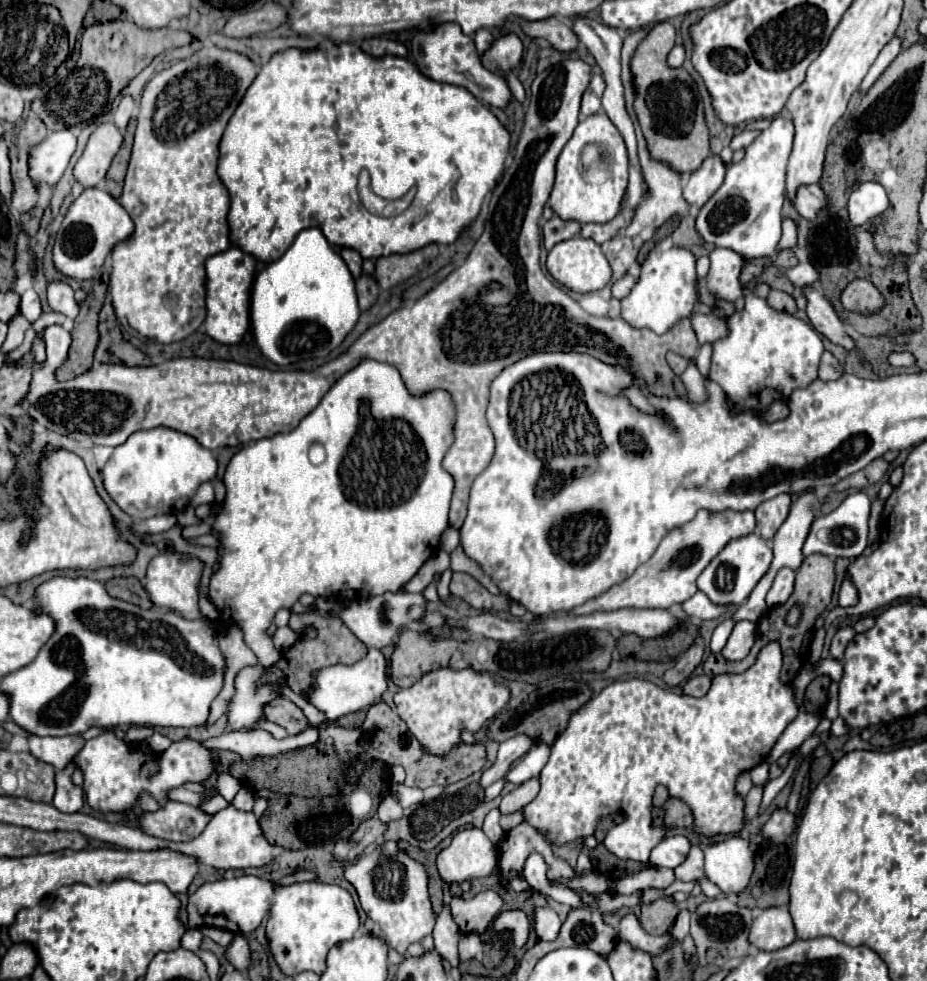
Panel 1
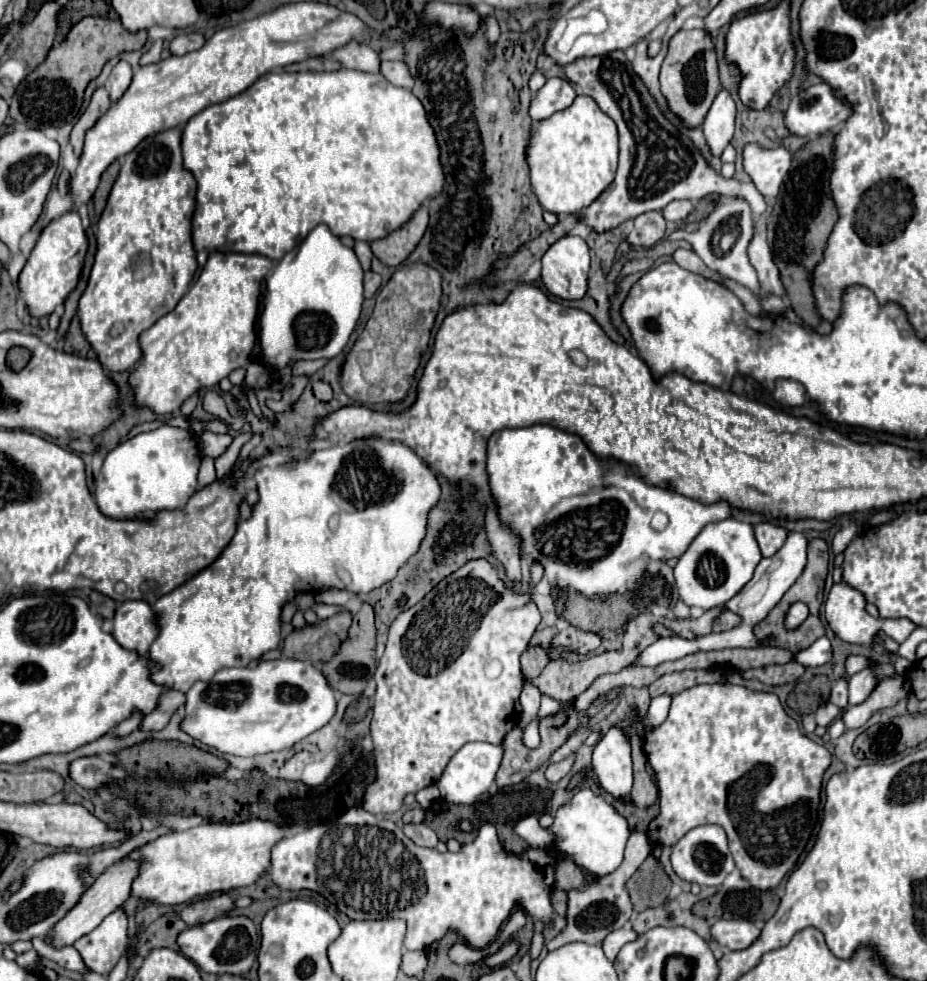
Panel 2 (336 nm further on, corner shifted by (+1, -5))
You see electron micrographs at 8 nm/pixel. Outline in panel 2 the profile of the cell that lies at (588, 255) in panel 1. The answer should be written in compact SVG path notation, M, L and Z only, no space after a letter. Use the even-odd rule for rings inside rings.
M580 236L560 238L542 256L542 284L562 300L578 300L586 294L588 270L590 252Z

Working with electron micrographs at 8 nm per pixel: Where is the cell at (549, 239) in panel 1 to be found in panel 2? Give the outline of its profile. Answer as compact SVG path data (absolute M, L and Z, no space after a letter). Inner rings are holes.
M622 50L594 58L580 58L578 62L562 68L578 92L594 98L600 110L616 122L620 134L620 162L616 178L588 208L582 210L580 222L590 224L596 232L604 232L644 212L664 210L672 200L686 198L696 202L710 192L744 198L754 214L762 214L766 210L764 196L752 182L720 178L692 140L662 114Z

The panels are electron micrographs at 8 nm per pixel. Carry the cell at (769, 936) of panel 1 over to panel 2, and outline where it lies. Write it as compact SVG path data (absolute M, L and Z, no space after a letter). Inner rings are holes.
M716 920L710 926L710 934L712 940L720 946L730 950L744 950L758 938L760 928L748 920Z

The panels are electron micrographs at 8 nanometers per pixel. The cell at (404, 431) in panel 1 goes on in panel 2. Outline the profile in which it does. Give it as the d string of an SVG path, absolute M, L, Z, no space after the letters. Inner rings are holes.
M368 438L368 440L350 442L346 446L316 450L310 458L298 460L294 464L286 464L286 466L278 466L278 468L262 468L256 474L256 482L258 482L260 500L254 506L250 520L238 522L238 530L236 530L232 542L224 548L224 552L218 556L218 560L152 604L152 610L156 614L158 636L148 650L148 662L150 662L148 666L152 668L150 680L154 684L166 686L170 690L186 692L186 690L190 690L190 686L194 682L210 680L220 668L248 666L252 660L260 658L268 650L278 648L282 606L288 600L292 600L298 592L318 592L318 590L334 586L340 590L350 590L350 592L360 594L360 592L370 592L370 590L382 586L384 582L390 582L394 578L394 574L398 572L398 566L402 566L402 562L406 562L406 558L410 558L418 550L418 546L426 534L426 514L430 512L432 506L436 506L436 502L440 498L440 484L438 484L434 472L424 464L424 460L418 454L414 454L414 450L410 450L408 446L402 446L402 442L388 442L388 440L380 440L380 438ZM154 664L158 664L160 668L154 670Z

